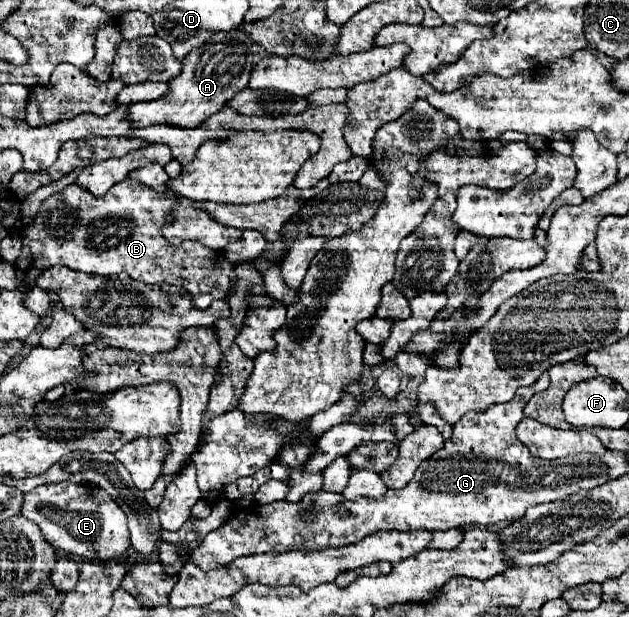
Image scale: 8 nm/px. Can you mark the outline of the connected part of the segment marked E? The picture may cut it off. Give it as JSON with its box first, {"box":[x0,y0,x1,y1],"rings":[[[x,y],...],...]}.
{"box":[21,482,129,562],"rings":[[[73,482],[37,486],[25,494],[21,514],[41,528],[43,538],[55,550],[63,550],[91,562],[115,560],[129,550],[127,516],[115,500],[97,486]]]}

